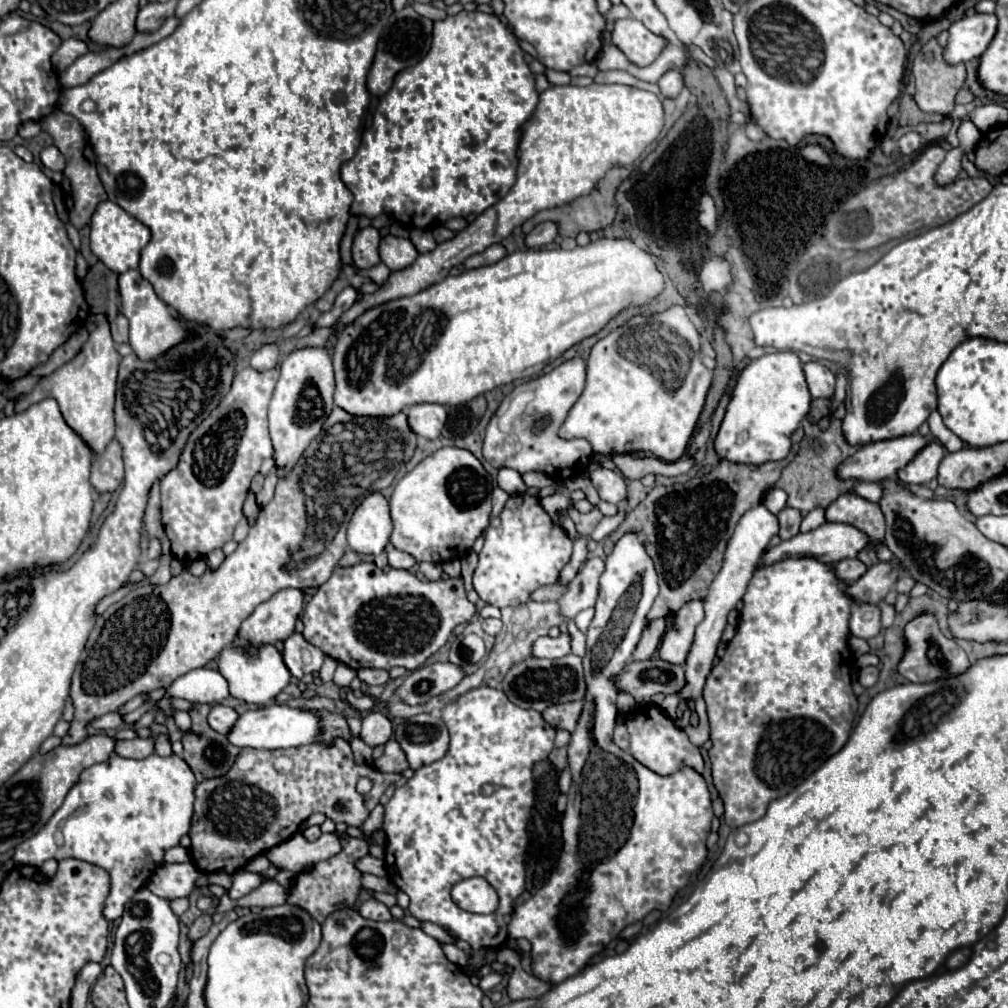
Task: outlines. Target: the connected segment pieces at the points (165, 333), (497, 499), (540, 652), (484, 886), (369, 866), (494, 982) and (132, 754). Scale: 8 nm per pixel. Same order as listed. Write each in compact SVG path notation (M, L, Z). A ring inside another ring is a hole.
M128 269L118 275L120 297L122 297L122 313L130 321L130 347L140 359L158 359L162 351L170 351L174 343L182 343L182 323L174 319L170 307L158 299L152 285L140 275L138 269Z
M496 487L494 491L492 491L492 515L490 517L498 517L500 515L500 511L502 511L502 507L504 507L504 503L508 501L508 493L504 491L504 489L500 489L500 487Z
M560 635L558 639L538 637L532 643L532 657L536 659L558 659L570 653L570 635Z
M472 877L460 881L452 889L454 903L472 913L492 913L492 887L482 877Z
M366 855L364 859L360 859L356 863L356 867L362 871L362 873L370 873L370 875L386 875L386 867L384 867L384 861L372 857L372 855Z
M491 972L490 974L480 978L479 987L487 993L492 991L503 979L503 976L497 972Z
M154 737L148 739L132 739L132 741L120 741L116 745L116 753L120 757L130 757L130 759L146 759L154 755Z

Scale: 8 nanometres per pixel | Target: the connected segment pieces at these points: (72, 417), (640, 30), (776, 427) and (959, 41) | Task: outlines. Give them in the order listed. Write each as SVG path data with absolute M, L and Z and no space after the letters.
M94 315L92 321L96 323L96 329L90 333L84 349L70 363L40 379L34 391L26 397L26 401L34 403L34 399L56 399L68 427L82 437L82 441L94 451L94 455L100 455L114 439L114 395L118 365L122 357L118 355L116 343L110 337L106 317Z
M620 19L612 31L612 43L638 67L648 67L662 51L664 39L650 33L638 19Z
M792 351L768 353L768 355L762 355L760 359L754 359L738 375L738 383L732 391L730 403L726 407L726 415L714 439L714 449L718 453L718 459L730 461L730 463L746 463L746 465L762 465L766 461L784 459L790 451L790 435L798 429L808 409L810 409L810 391L804 381L802 363Z
M967 12L960 21L956 21L948 33L950 41L944 49L944 59L948 63L964 63L978 59L998 31L998 17L984 13Z

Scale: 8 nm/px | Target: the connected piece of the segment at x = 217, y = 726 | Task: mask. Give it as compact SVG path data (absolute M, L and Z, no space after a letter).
M214 705L208 713L208 725L222 735L226 735L230 731L230 727L234 725L236 719L238 719L238 713L226 705Z

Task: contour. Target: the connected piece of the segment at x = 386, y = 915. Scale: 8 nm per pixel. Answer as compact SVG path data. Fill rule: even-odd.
M368 899L368 901L362 901L358 905L358 913L364 917L364 919L374 919L374 921L390 921L392 915L390 915L390 909L376 901L376 899Z

